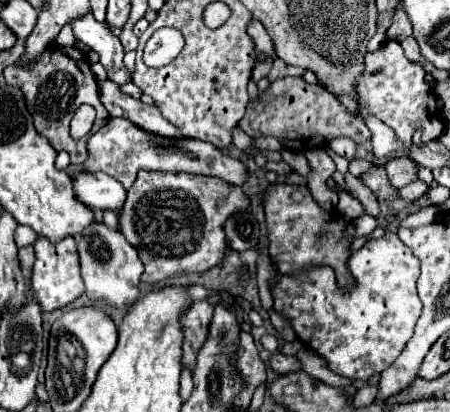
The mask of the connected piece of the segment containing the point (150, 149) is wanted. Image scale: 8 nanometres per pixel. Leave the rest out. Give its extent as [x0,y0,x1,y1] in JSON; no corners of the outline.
[83,117,247,189]

